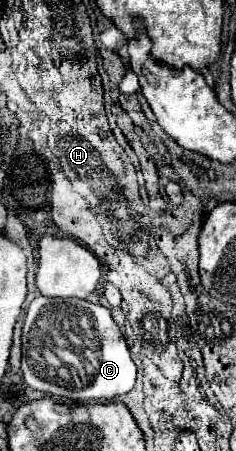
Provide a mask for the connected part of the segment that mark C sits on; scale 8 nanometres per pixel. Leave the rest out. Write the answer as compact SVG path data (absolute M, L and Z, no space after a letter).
M36 296L28 310L22 328L22 372L24 382L34 390L46 392L56 398L70 398L74 402L98 402L122 396L134 388L136 382L136 364L130 358L128 344L112 320L108 308L92 304L78 298L46 298Z

